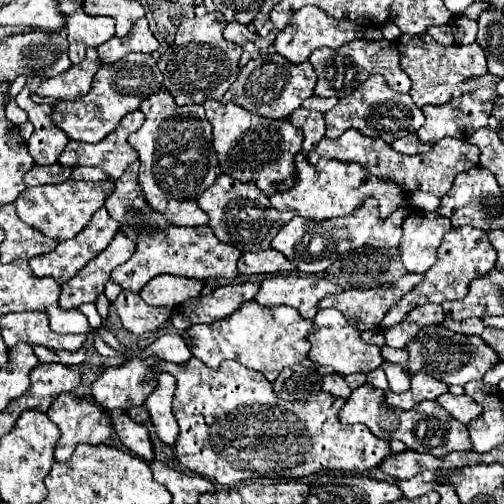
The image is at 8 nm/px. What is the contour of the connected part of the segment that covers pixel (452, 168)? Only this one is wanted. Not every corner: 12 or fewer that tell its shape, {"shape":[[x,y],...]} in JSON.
{"shape":[[348,129],[324,137],[308,161],[358,163],[404,193],[444,197],[478,165],[476,145],[440,139],[428,153],[400,155]]}

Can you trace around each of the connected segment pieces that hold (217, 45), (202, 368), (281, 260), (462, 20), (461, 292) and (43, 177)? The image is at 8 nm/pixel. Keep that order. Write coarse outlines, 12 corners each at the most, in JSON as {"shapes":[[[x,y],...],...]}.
{"shapes":[[[220,11],[184,19],[160,55],[176,105],[222,99],[242,49]],[[162,361],[176,457],[220,485],[362,475],[392,453],[346,399],[288,403],[236,361]],[[274,249],[244,253],[238,271],[286,273],[296,267]],[[468,17],[448,23],[458,43],[474,43],[478,25]],[[452,229],[424,281],[382,319],[392,327],[424,303],[464,299],[490,273],[484,231]],[[32,165],[24,175],[26,187],[62,183],[72,169]]]}

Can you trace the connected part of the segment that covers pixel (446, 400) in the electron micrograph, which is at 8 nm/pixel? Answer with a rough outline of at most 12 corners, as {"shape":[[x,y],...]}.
{"shape":[[444,393],[436,399],[450,415],[468,425],[482,405],[468,395]]}

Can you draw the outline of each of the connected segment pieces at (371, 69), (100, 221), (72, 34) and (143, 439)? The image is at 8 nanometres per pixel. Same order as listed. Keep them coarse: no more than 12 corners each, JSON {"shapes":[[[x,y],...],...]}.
{"shapes":[[[356,39],[316,49],[318,97],[346,97],[380,73],[408,91],[396,43]],[[102,207],[74,237],[32,257],[36,277],[74,277],[108,247],[118,221]],[[82,9],[66,19],[70,61],[114,35],[110,17]],[[114,409],[112,423],[120,441],[152,461],[154,449],[146,425]]]}

